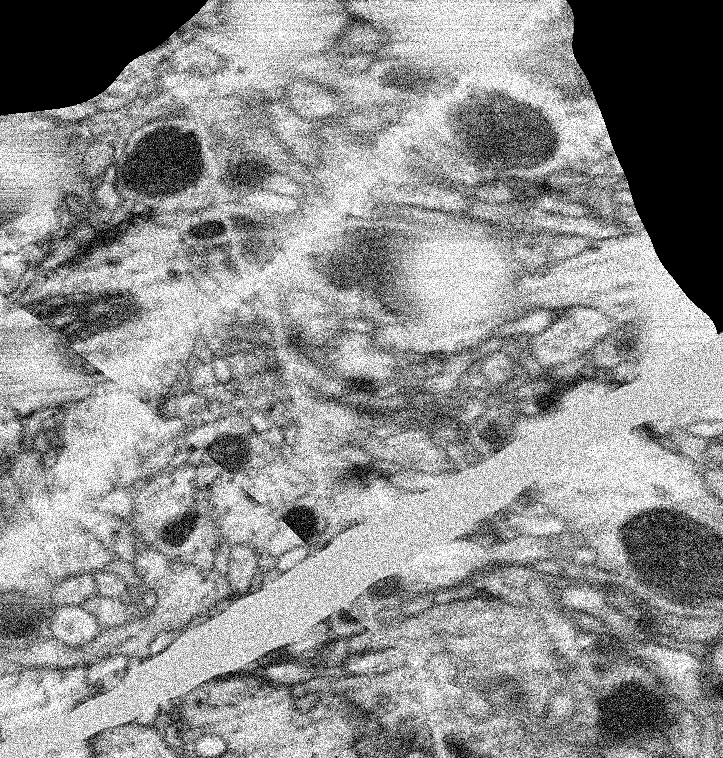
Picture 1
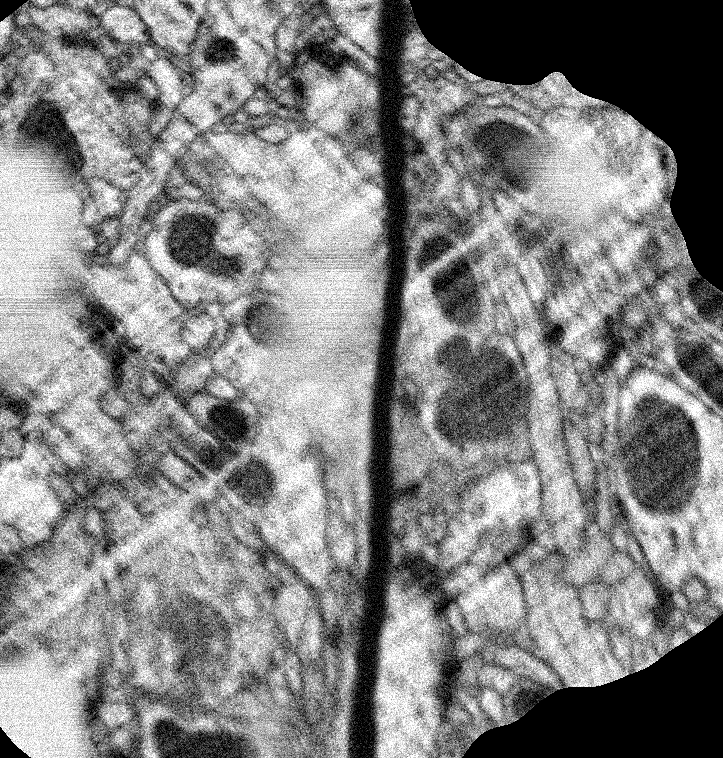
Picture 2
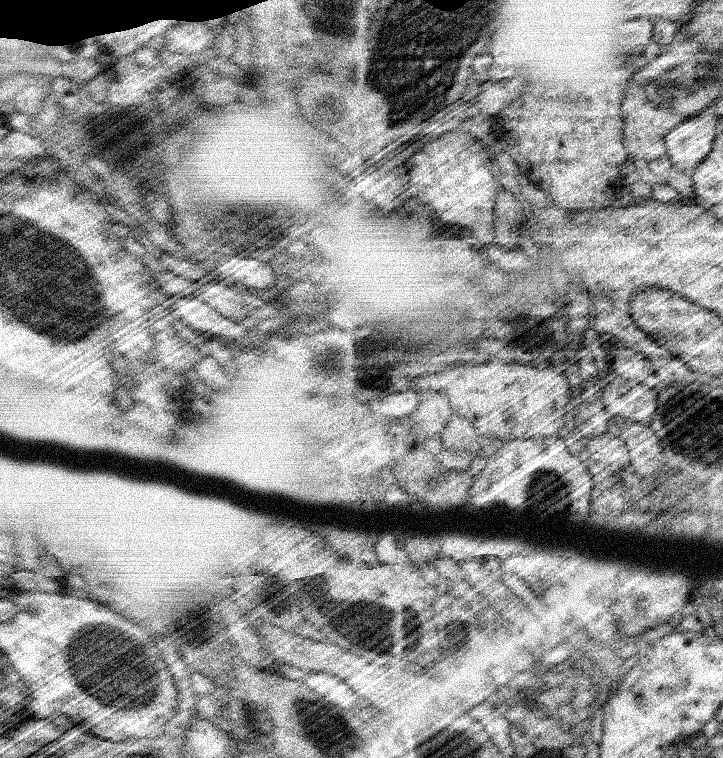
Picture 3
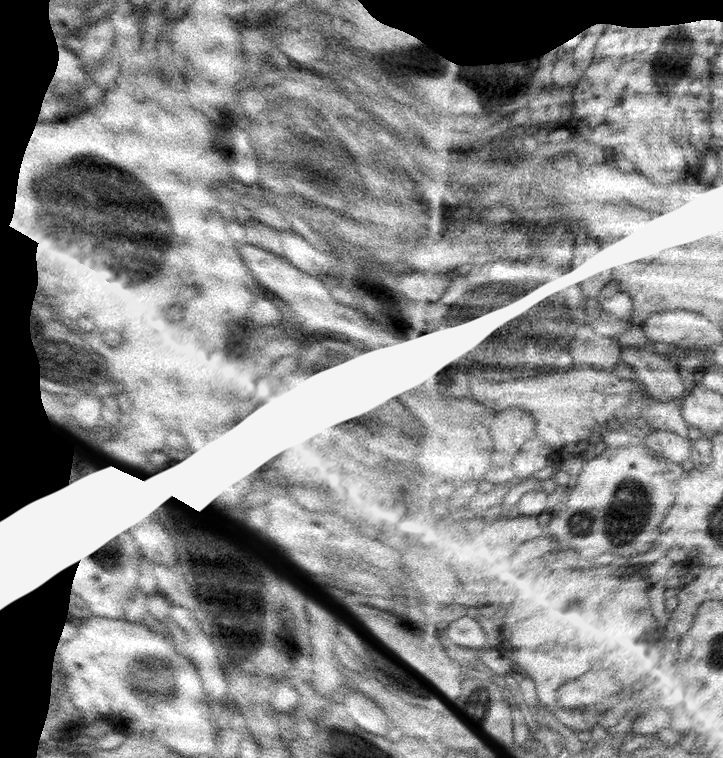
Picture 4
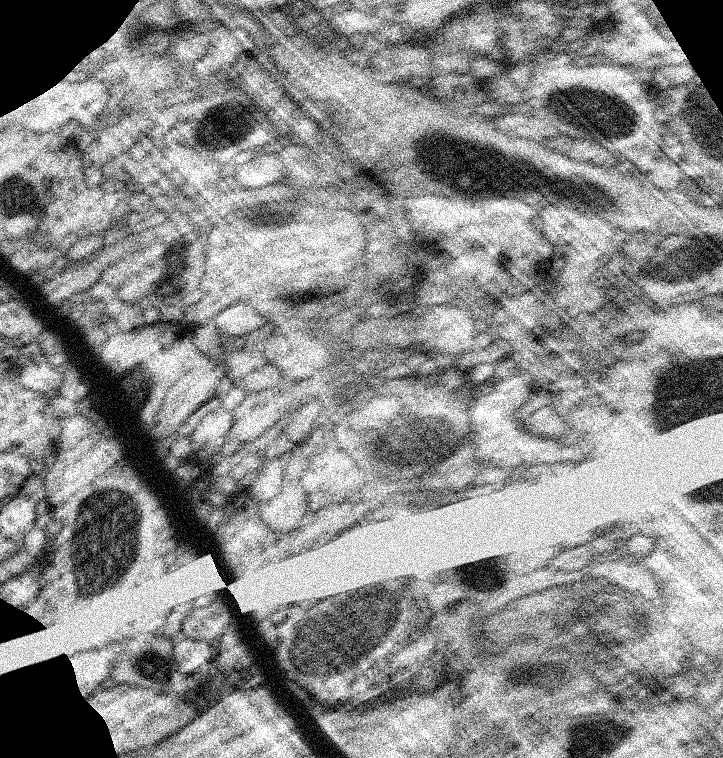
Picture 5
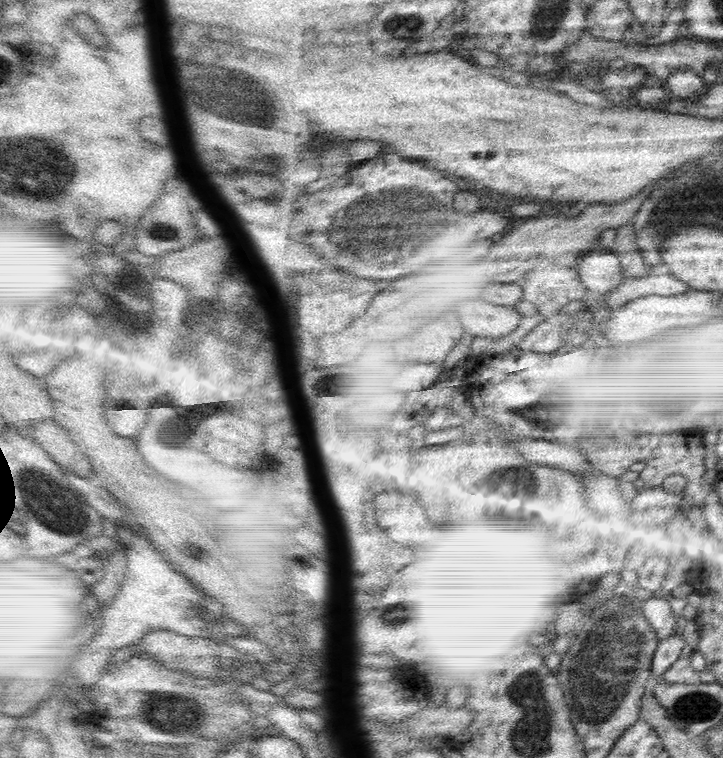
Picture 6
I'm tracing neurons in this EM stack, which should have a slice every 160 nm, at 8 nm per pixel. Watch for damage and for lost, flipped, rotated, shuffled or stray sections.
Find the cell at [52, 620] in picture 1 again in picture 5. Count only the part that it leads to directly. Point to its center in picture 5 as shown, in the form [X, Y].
[206, 622]

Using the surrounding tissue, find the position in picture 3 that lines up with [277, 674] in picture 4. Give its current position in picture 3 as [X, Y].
[235, 661]

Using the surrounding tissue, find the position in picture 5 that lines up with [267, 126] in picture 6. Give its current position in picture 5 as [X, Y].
[503, 661]

